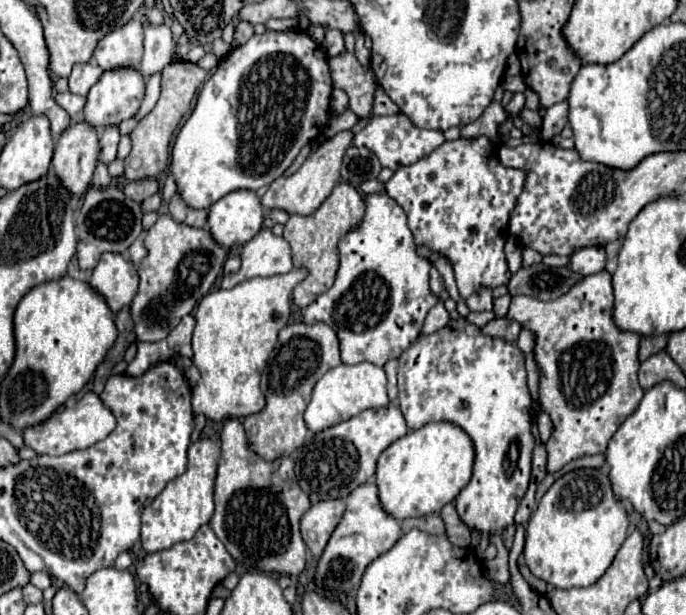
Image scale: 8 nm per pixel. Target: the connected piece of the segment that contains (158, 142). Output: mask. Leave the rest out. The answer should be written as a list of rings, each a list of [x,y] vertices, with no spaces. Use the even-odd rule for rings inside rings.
[[[172,61],[170,65],[164,67],[164,71],[162,71],[162,93],[160,93],[156,107],[144,119],[140,119],[138,127],[130,133],[132,151],[124,159],[126,177],[130,181],[156,177],[160,171],[164,171],[164,167],[168,165],[168,157],[170,157],[168,151],[170,151],[170,139],[174,135],[174,129],[178,127],[180,119],[190,111],[192,99],[194,99],[198,87],[204,83],[204,79],[206,79],[206,71],[200,69],[194,63],[188,63],[188,61]]]

